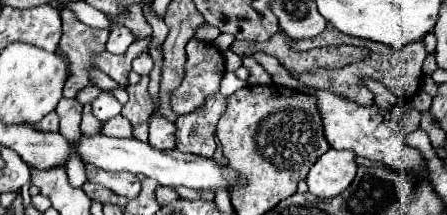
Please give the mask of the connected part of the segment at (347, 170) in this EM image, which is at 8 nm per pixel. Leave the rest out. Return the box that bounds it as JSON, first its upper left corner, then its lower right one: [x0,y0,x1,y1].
[307,150,357,198]

